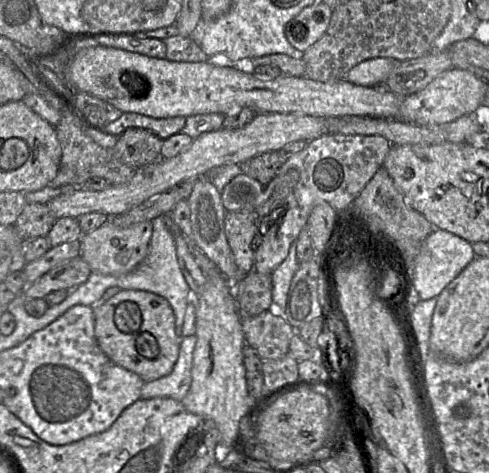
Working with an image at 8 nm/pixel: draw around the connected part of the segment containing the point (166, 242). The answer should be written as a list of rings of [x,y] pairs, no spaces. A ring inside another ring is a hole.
[[[164,214],[154,218],[152,222],[152,237],[148,247],[146,258],[131,272],[122,275],[109,275],[107,278],[116,279],[117,287],[121,290],[135,289],[155,293],[165,298],[171,305],[175,315],[175,333],[180,340],[182,336],[182,327],[188,304],[191,302],[194,292],[187,284],[180,269],[174,234],[169,229],[171,214]]]

